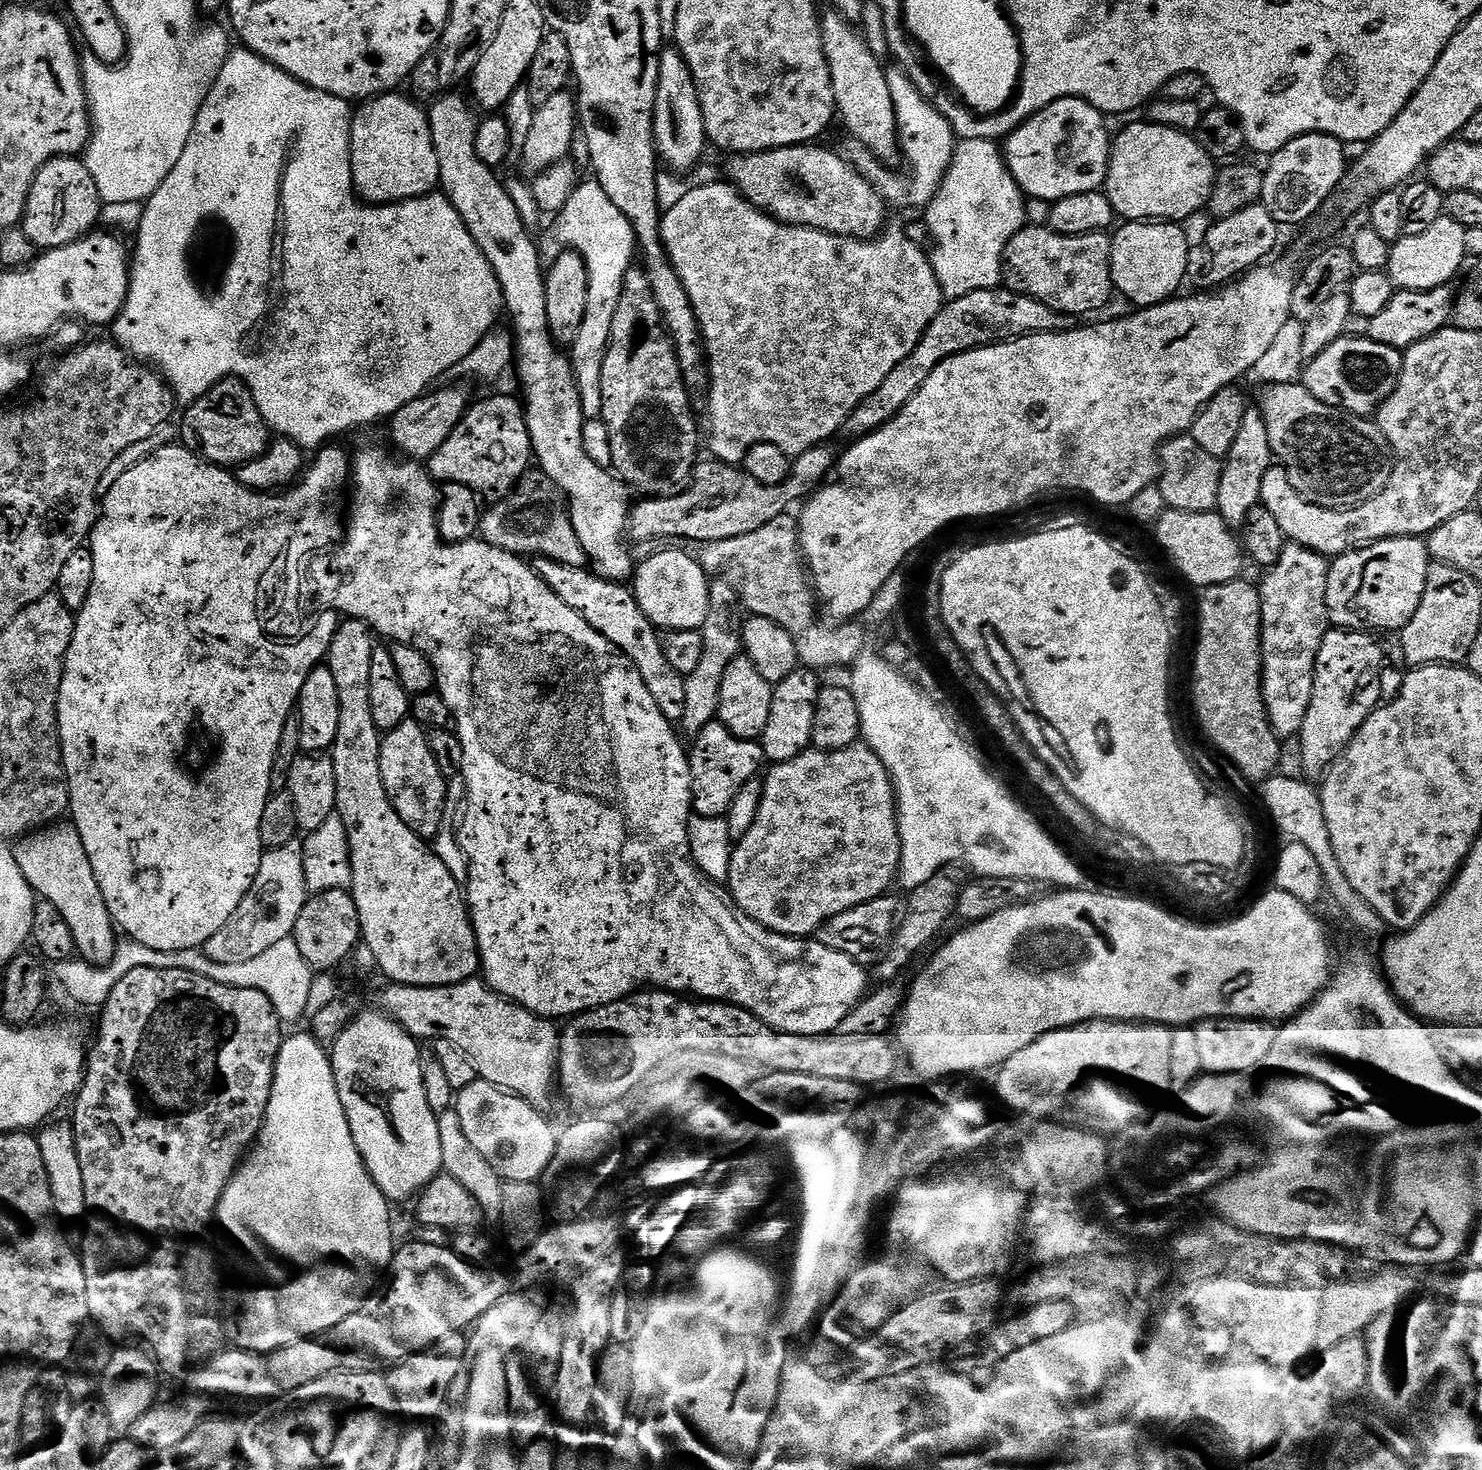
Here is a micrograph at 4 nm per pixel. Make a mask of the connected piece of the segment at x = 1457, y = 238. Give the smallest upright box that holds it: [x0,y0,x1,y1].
[1386,216,1466,292]

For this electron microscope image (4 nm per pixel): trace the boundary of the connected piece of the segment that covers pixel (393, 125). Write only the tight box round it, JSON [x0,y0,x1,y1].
[352,94,440,204]

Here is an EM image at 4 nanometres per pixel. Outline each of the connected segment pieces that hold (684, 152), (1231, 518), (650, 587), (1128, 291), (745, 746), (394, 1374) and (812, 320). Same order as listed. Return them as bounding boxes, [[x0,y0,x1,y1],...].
[[652,46,706,174],[1215,410,1273,530],[634,547,709,630],[1113,236,1190,309],[688,722,765,818],[387,1332,470,1422],[660,182,946,465]]

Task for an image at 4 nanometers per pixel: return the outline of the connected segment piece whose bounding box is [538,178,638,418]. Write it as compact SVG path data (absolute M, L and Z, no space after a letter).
M594 178L581 181L570 195L567 204L551 221L550 228L539 239L540 257L545 263L552 263L564 251L578 252L586 262L589 293L587 294L586 313L578 338L570 345L572 371L580 391L580 401L585 417L602 417L602 366L604 355L608 353L610 326L618 308L626 270L633 267L634 254L638 245L633 226L620 211L610 196Z

